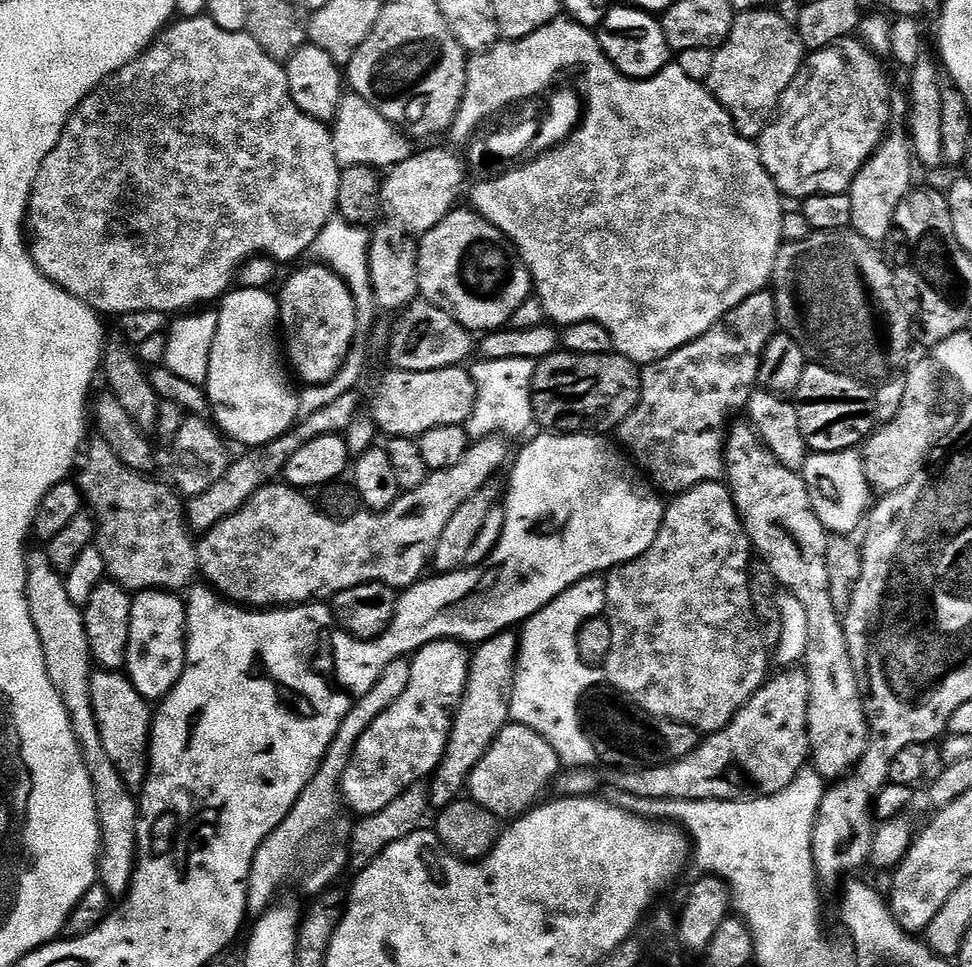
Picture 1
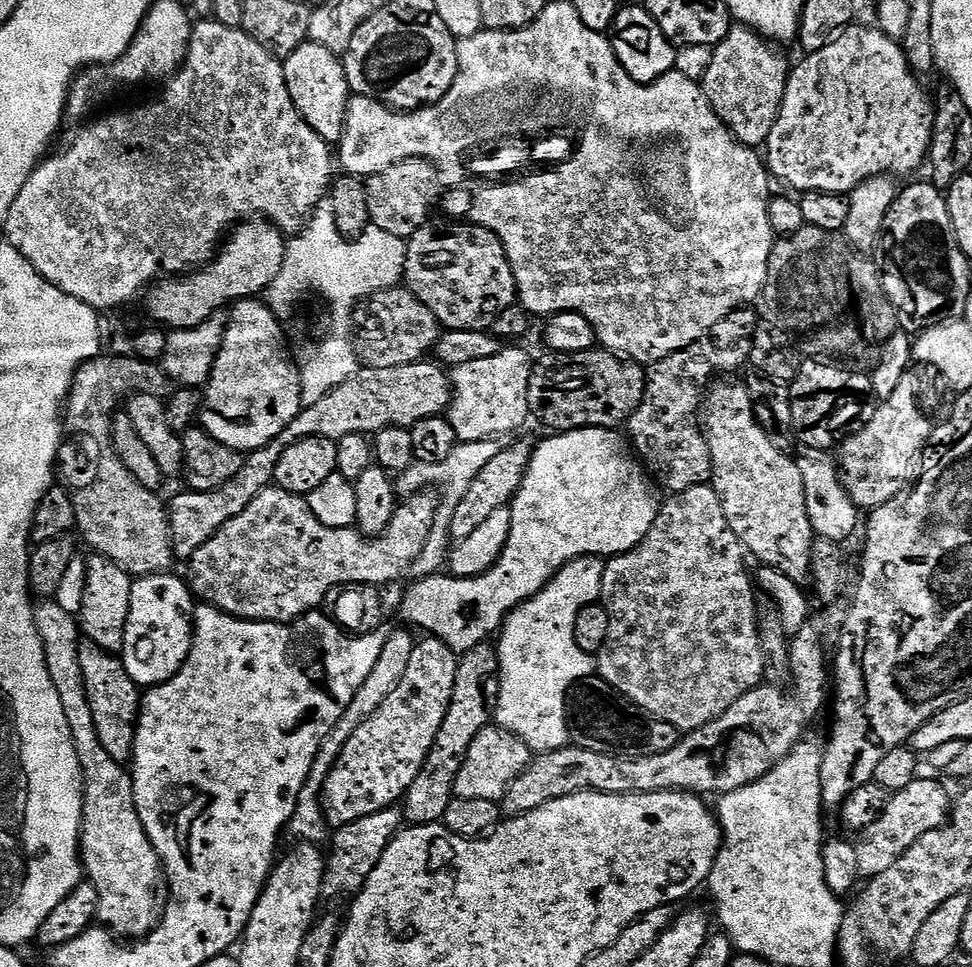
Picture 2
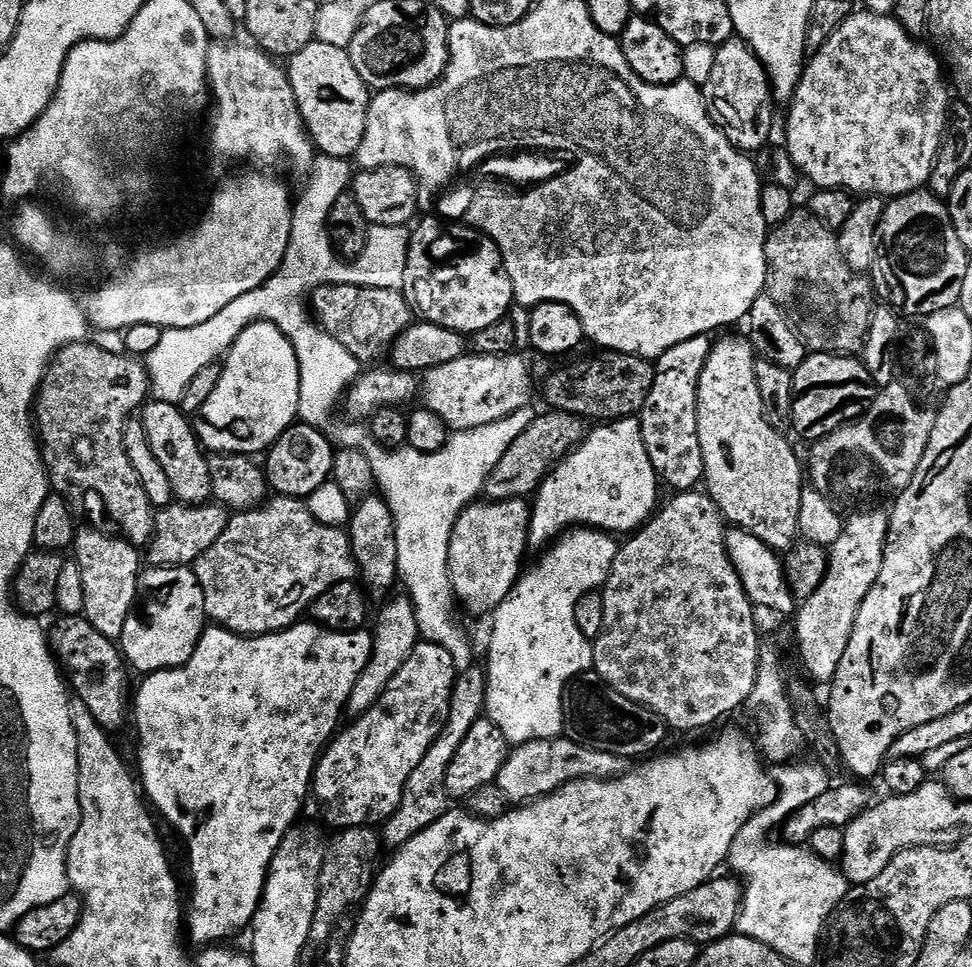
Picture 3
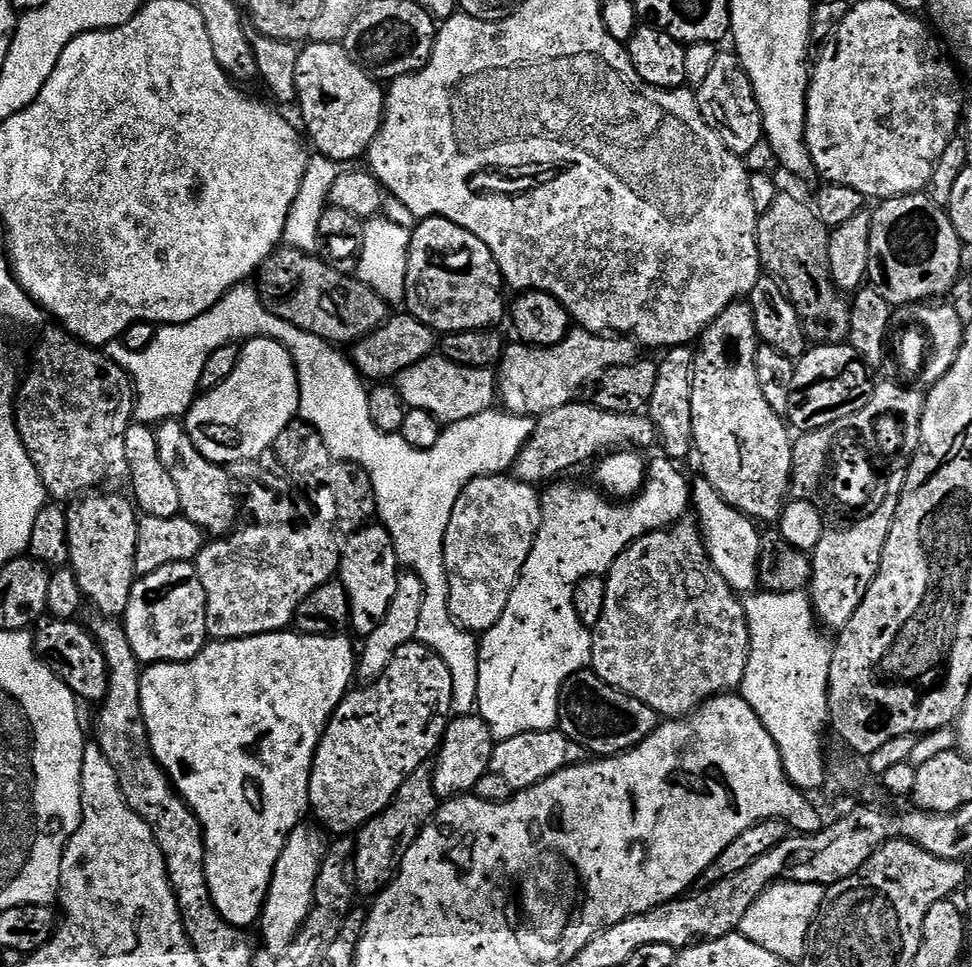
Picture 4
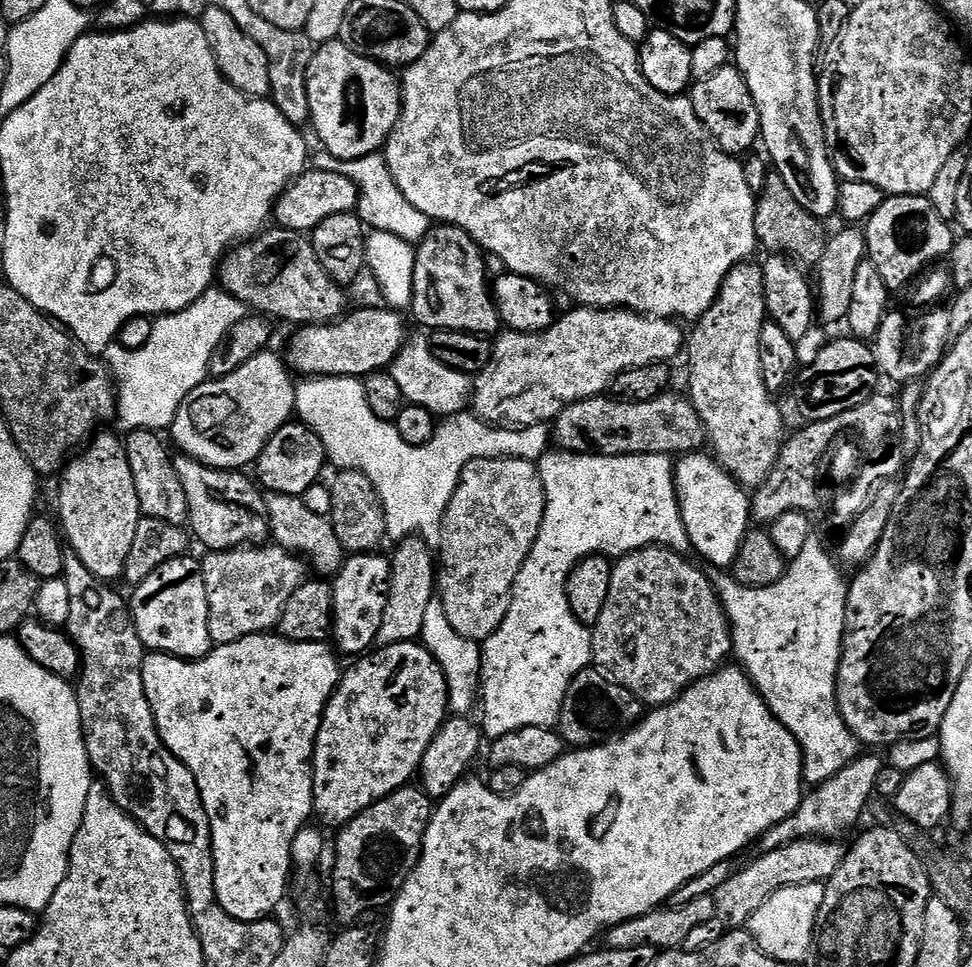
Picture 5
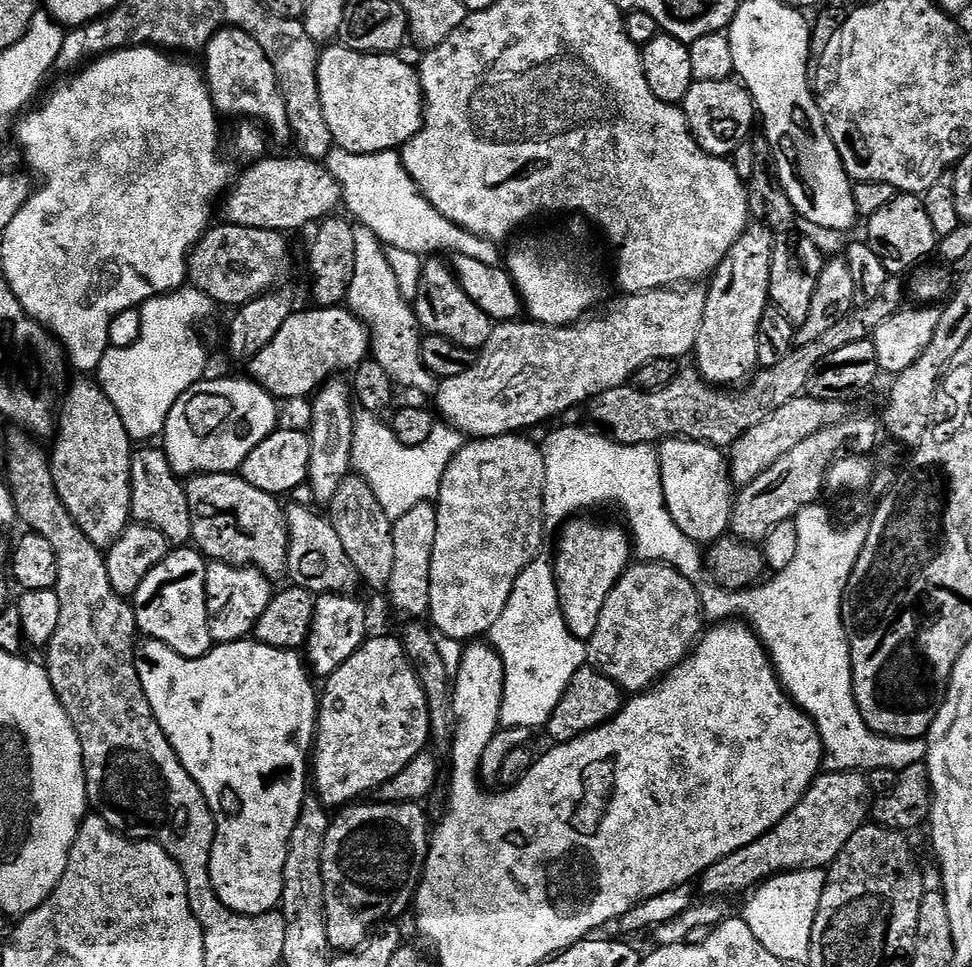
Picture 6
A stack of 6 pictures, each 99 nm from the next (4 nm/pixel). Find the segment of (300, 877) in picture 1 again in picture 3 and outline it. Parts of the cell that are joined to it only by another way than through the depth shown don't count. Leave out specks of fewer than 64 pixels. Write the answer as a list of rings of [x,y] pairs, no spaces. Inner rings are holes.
[[[407,594],[395,596],[391,597],[393,600],[377,616],[375,613],[376,628],[371,629],[372,656],[366,662],[362,674],[358,674],[358,682],[354,682],[354,690],[350,690],[346,709],[347,715],[350,714],[349,717],[355,718],[362,715],[374,706],[374,702],[378,702],[380,695],[390,686],[394,674],[398,674],[398,670],[406,666],[406,658],[410,658],[417,644],[421,643],[418,618],[416,608],[412,604],[412,597]]]

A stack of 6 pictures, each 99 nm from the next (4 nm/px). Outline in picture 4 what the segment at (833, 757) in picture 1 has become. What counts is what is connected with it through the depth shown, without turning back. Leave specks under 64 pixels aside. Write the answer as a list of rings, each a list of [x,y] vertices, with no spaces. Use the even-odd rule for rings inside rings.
[[[735,302],[729,305],[710,322],[698,345],[700,349],[695,349],[692,365],[692,443],[695,455],[700,455],[700,464],[704,467],[703,479],[708,480],[725,502],[742,515],[756,522],[779,521],[790,492],[794,440],[791,435],[788,437],[790,428],[785,417],[770,410],[770,402],[762,398],[762,386],[758,386],[758,337],[751,303]]]

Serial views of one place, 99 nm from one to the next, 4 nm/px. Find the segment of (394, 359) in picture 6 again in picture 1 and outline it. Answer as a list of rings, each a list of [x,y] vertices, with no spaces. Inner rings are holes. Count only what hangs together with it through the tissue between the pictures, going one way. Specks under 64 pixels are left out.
[[[502,358],[501,360],[481,359],[480,364],[471,365],[470,371],[476,397],[474,410],[466,421],[469,437],[473,441],[488,436],[524,432],[532,428],[534,421],[530,406],[531,376],[537,361],[526,358]]]

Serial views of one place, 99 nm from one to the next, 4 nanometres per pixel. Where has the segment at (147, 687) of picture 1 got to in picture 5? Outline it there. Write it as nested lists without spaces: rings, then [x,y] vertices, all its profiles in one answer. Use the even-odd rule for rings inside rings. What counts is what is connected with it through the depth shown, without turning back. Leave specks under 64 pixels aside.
[[[188,559],[171,560],[158,566],[146,582],[131,589],[132,621],[149,653],[165,652],[182,660],[200,660],[214,647],[210,638],[204,570],[199,559]]]

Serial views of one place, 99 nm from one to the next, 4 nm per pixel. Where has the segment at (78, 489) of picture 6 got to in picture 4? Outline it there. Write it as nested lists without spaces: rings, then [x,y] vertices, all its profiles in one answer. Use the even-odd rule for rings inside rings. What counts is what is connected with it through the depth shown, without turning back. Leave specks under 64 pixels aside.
[[[108,492],[105,496],[88,494],[77,499],[73,508],[67,509],[68,533],[70,534],[70,567],[78,578],[78,586],[82,590],[85,601],[97,608],[104,618],[123,617],[133,586],[138,579],[134,566],[134,550],[138,546],[138,509],[127,495],[115,496]]]

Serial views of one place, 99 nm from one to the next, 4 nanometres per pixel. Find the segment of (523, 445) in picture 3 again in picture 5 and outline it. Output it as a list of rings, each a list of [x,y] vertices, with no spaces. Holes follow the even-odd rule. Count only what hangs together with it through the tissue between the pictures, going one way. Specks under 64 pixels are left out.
[[[668,390],[652,401],[621,400],[608,394],[579,400],[566,406],[556,415],[550,428],[551,439],[557,449],[566,452],[593,452],[604,456],[662,454],[675,457],[677,454],[699,453],[706,444],[704,424],[698,418],[691,399],[684,394],[675,396],[673,392]]]

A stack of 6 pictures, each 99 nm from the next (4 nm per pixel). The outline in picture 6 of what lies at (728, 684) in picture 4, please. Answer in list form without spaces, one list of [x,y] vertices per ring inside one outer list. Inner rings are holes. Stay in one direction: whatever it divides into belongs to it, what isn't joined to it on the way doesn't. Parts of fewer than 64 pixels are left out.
[[[636,562],[626,569],[622,578],[618,578],[614,590],[610,590],[610,598],[606,598],[606,606],[602,606],[598,626],[586,642],[586,656],[591,667],[608,676],[625,693],[639,694],[673,672],[696,647],[705,628],[698,590],[694,590],[694,586],[686,582],[678,570],[669,564]]]

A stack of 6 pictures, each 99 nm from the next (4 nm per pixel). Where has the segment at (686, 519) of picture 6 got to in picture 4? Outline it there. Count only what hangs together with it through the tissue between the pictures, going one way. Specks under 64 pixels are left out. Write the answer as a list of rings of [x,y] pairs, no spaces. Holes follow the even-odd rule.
[[[698,478],[698,481],[694,480],[692,484],[692,498],[691,498],[691,505],[694,511],[694,516],[696,512],[695,519],[697,520],[698,527],[700,529],[701,536],[704,539],[704,545],[707,548],[707,554],[709,558],[711,559],[711,564],[715,566],[715,569],[718,570],[718,572],[722,575],[722,578],[724,578],[727,582],[727,584],[734,589],[738,594],[748,594],[752,591],[755,591],[757,589],[757,586],[759,585],[759,576],[757,574],[757,564],[758,564],[758,558],[760,557],[761,552],[761,542],[762,542],[762,534],[759,533],[757,528],[759,528],[755,521],[752,520],[751,517],[742,515],[740,511],[738,511],[736,508],[733,508],[730,506],[727,502],[725,502],[725,499],[722,498],[720,494],[716,490],[714,490],[713,486],[710,484],[708,480],[705,480],[703,478]]]

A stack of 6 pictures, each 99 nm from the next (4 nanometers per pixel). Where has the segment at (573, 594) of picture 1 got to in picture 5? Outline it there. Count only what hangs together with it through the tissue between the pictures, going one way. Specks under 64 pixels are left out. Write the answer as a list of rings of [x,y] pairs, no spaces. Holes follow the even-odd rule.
[[[550,450],[540,457],[536,465],[539,470],[539,477],[542,478],[544,494],[544,517],[542,518],[542,526],[538,530],[538,538],[534,542],[534,546],[530,550],[530,554],[526,558],[522,570],[518,570],[518,578],[512,587],[510,610],[506,614],[502,626],[498,626],[496,633],[494,633],[489,640],[483,641],[482,644],[484,669],[480,671],[480,679],[482,681],[482,708],[484,704],[485,716],[484,724],[482,723],[482,732],[489,741],[502,738],[506,734],[510,734],[519,728],[553,727],[553,725],[559,721],[560,707],[566,698],[566,690],[570,686],[570,682],[576,675],[583,672],[585,668],[592,664],[591,631],[589,631],[582,622],[578,622],[578,618],[574,618],[574,614],[568,605],[568,579],[572,571],[574,571],[584,559],[588,556],[619,558],[628,556],[631,552],[637,552],[643,548],[651,548],[653,546],[669,548],[681,554],[687,553],[690,548],[686,528],[683,525],[682,510],[679,509],[679,500],[675,492],[675,461],[673,457],[662,454],[604,456],[600,453],[593,452],[578,453]]]

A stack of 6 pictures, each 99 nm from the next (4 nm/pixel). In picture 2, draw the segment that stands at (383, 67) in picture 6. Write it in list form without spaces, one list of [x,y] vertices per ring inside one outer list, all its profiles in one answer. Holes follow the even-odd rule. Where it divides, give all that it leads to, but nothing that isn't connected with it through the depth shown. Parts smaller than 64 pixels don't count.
[[[305,42],[294,50],[283,61],[286,86],[290,90],[290,98],[294,106],[302,114],[302,118],[318,133],[329,146],[339,145],[344,133],[344,123],[348,113],[350,89],[344,73],[344,65],[337,53],[326,50],[326,46],[318,46]]]

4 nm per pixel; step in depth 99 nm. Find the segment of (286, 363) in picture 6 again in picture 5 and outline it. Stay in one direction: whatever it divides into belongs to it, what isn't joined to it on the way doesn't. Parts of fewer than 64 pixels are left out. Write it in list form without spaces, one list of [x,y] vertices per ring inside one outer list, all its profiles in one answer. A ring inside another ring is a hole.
[[[387,306],[380,308],[360,308],[349,311],[339,320],[330,324],[309,324],[301,327],[300,332],[288,344],[287,363],[293,373],[301,372],[304,378],[315,378],[317,376],[354,376],[363,378],[371,372],[382,372],[391,369],[394,358],[404,348],[405,340],[409,339],[410,332],[404,329],[404,320],[399,311]]]

